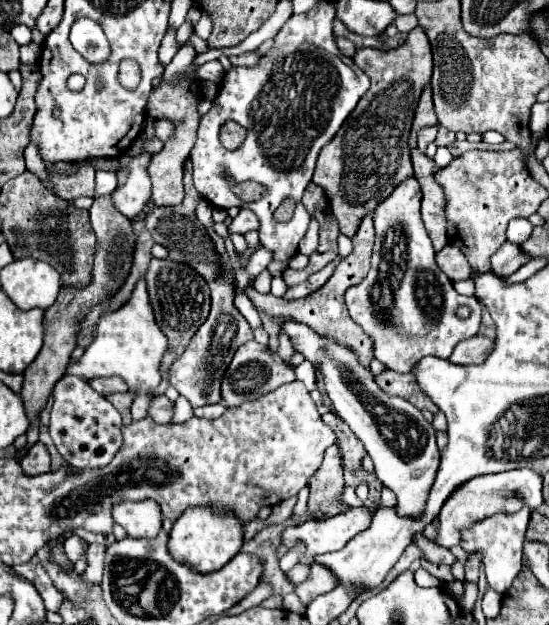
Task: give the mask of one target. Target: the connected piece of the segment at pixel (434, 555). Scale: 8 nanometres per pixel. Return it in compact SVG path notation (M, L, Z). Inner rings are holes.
M418 533L418 537L414 537L412 543L418 545L418 549L424 553L424 559L430 561L430 563L446 563L446 565L452 565L456 561L456 557L448 549L442 549L440 545L428 541L422 533Z

